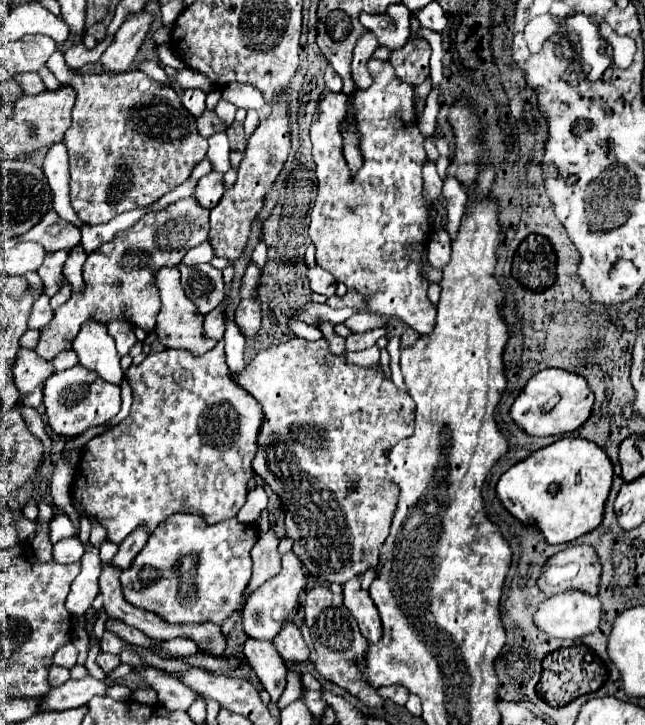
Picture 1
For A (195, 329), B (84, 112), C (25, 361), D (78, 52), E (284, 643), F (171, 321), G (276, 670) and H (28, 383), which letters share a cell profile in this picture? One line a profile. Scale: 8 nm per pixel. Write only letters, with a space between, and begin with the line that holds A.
A F
B
C H
D
E
G

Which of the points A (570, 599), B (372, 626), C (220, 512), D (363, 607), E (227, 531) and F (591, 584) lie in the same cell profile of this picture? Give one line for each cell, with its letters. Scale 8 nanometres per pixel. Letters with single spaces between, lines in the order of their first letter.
A
B D
C
E
F

